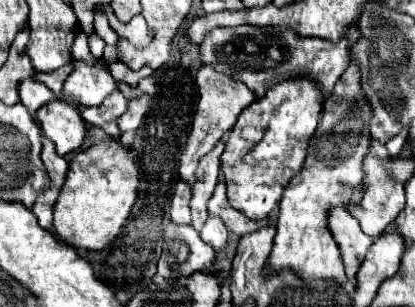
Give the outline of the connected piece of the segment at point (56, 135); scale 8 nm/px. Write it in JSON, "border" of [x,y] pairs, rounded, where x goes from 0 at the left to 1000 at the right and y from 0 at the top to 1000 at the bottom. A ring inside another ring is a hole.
{"border":[[[130,326],[87,365],[87,391],[96,397],[111,443],[135,469],[135,495],[145,508],[198,482],[207,397],[198,391],[193,358],[173,339],[154,326]]]}

